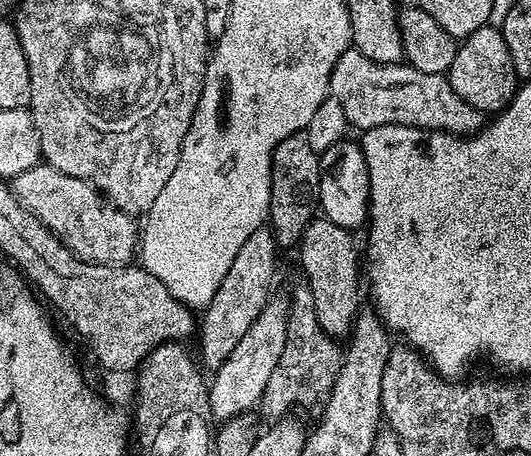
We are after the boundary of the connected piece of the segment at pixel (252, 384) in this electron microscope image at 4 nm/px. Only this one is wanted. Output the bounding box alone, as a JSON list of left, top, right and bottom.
[208,296,289,421]

